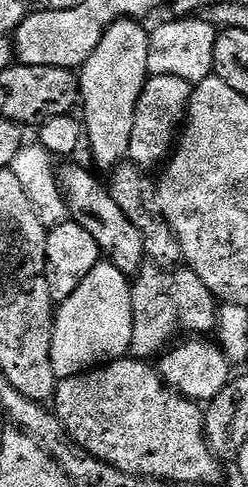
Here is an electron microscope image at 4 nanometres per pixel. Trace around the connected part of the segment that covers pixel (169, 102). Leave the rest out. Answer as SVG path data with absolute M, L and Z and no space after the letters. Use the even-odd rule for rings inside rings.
M149 75L148 81L144 83L142 94L138 98L138 106L134 114L134 131L130 134L130 146L128 147L127 159L139 168L152 170L152 167L163 165L171 157L174 145L178 140L178 133L186 120L188 100L192 97L193 85L177 76Z

